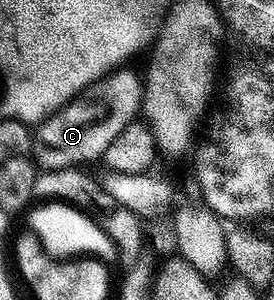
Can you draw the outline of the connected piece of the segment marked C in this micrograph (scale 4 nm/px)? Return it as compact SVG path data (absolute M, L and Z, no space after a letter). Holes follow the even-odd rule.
M129 66L108 72L102 80L83 89L74 100L36 125L35 140L40 145L35 152L36 163L48 170L85 166L88 165L88 160L100 161L107 146L111 146L111 142L115 142L115 138L123 134L123 130L132 120L138 119L144 96L142 77L137 77ZM41 144L45 148L41 148Z

